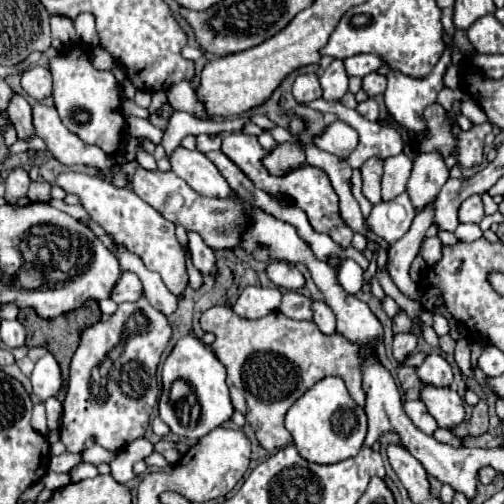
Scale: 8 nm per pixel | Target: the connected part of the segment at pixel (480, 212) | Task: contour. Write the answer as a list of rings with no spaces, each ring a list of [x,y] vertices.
[[[479,194],[469,196],[459,208],[459,222],[475,222],[475,224],[479,224],[483,218],[485,218],[485,210],[483,210],[481,196]]]

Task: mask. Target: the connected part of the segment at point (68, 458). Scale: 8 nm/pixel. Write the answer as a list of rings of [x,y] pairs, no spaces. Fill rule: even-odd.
[[[61,454],[61,456],[53,456],[49,462],[49,470],[53,472],[69,472],[77,462],[81,460],[81,454]]]

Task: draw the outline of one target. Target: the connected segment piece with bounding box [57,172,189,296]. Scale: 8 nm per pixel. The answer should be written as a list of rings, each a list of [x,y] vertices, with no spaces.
[[[63,172],[57,176],[57,184],[67,194],[77,194],[81,198],[81,204],[89,212],[89,216],[119,244],[125,246],[125,250],[137,254],[143,264],[157,272],[165,286],[179,296],[187,284],[187,268],[185,258],[181,252],[181,244],[175,238],[175,224],[165,220],[153,206],[149,206],[145,200],[141,200],[131,188],[117,188],[107,180],[93,178],[81,172]]]

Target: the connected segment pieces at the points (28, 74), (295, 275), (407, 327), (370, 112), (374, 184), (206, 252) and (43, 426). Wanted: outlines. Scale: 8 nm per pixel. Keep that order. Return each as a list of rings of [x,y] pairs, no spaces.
[[[33,66],[33,68],[23,72],[21,86],[31,98],[43,100],[43,98],[49,98],[53,94],[53,76],[47,68]]]
[[[271,262],[267,266],[267,276],[279,288],[287,288],[287,290],[305,288],[305,276],[299,272],[297,266],[289,262]]]
[[[401,312],[399,316],[393,318],[393,334],[407,334],[411,332],[411,320],[407,318],[405,312]]]
[[[367,98],[365,102],[357,104],[357,112],[367,120],[379,120],[379,106],[373,98]]]
[[[373,156],[361,166],[363,174],[363,194],[371,204],[381,204],[381,176],[383,176],[383,160]]]
[[[187,232],[189,236],[189,250],[191,250],[191,256],[193,256],[193,264],[199,272],[205,272],[205,274],[213,274],[215,272],[215,254],[209,246],[205,246],[205,242],[201,242],[201,236],[197,232]]]
[[[39,402],[33,406],[33,418],[31,418],[31,426],[41,432],[47,434],[47,422],[45,422],[45,404]]]

